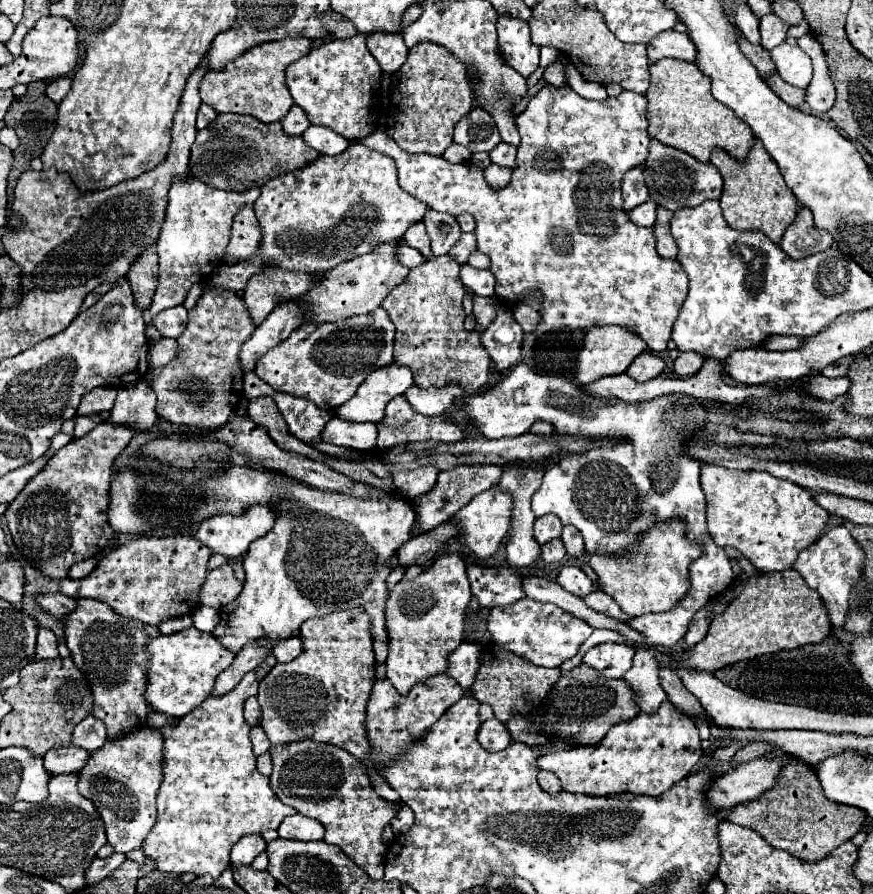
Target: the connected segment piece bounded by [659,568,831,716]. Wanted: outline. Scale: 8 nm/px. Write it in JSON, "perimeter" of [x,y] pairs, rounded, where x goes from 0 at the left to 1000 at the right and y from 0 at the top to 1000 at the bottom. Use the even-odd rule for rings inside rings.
{"perimeter":[[[908,635],[856,647],[847,667],[830,680],[828,687],[821,687],[817,691],[810,711],[794,725],[769,732],[771,743],[759,745],[755,749],[755,761],[759,772],[764,774],[766,785],[785,799],[810,801],[803,785],[796,779],[787,779],[787,770],[780,763],[778,749],[819,752],[828,745],[858,738],[865,734],[906,727],[922,720],[936,720],[952,709],[952,694],[943,678],[945,676],[940,667],[931,658],[927,658],[918,642]]]}

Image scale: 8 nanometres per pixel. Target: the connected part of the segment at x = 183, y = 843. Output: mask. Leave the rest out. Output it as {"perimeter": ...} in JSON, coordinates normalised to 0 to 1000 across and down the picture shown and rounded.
{"perimeter":[[[283,752],[283,754],[278,756],[278,761],[276,761],[265,774],[260,774],[260,776],[255,776],[255,779],[251,779],[251,781],[239,781],[239,785],[235,783],[233,790],[226,790],[219,799],[205,803],[205,808],[203,808],[200,812],[184,814],[184,819],[189,821],[189,837],[187,837],[187,843],[189,843],[189,857],[187,857],[187,861],[189,861],[189,872],[187,872],[187,879],[184,879],[184,884],[182,884],[182,888],[180,888],[180,908],[182,908],[180,922],[178,922],[178,926],[173,928],[173,933],[168,935],[166,951],[164,951],[168,957],[173,957],[173,960],[178,962],[178,966],[180,966],[182,973],[187,973],[187,975],[200,975],[200,978],[219,975],[219,978],[223,978],[223,980],[239,978],[239,980],[244,980],[244,982],[251,982],[253,975],[265,969],[265,962],[262,962],[265,949],[267,949],[278,935],[283,935],[283,933],[301,933],[304,928],[317,928],[320,922],[322,922],[322,917],[324,917],[326,913],[333,913],[333,911],[340,908],[338,904],[326,902],[326,899],[315,890],[315,886],[313,886],[310,879],[308,879],[308,870],[301,868],[301,866],[297,866],[297,861],[294,861],[294,846],[290,843],[290,839],[288,839],[288,828],[285,828],[285,817],[288,817],[288,812],[285,812],[285,810],[281,808],[281,803],[278,803],[278,787],[281,787],[281,783],[283,783],[285,779],[292,779],[292,776],[294,776],[294,758],[292,758],[292,752]]]}

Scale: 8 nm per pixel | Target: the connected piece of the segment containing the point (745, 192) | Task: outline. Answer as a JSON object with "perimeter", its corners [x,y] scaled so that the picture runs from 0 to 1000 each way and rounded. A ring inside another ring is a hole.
{"perimeter":[[[865,154],[856,172],[856,179],[844,179],[835,170],[819,166],[819,170],[814,172],[814,181],[824,188],[830,201],[826,235],[833,251],[840,253],[842,257],[872,257],[879,266],[883,266],[885,271],[892,271],[899,255],[911,246],[915,228],[911,217],[901,213],[901,206],[897,204],[892,186],[888,186],[888,179],[879,172],[874,161]]]}

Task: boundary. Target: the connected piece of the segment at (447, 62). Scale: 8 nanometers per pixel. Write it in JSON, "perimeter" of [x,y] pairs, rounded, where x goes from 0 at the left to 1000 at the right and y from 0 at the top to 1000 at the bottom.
{"perimeter":[[[482,47],[468,56],[466,69],[448,85],[448,116],[443,150],[464,170],[487,170],[505,174],[519,159],[521,139],[542,121],[542,105],[533,74],[496,47]]]}

